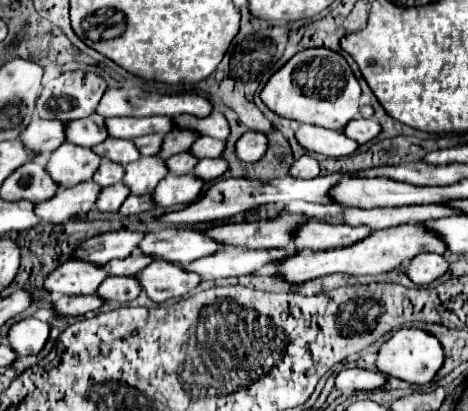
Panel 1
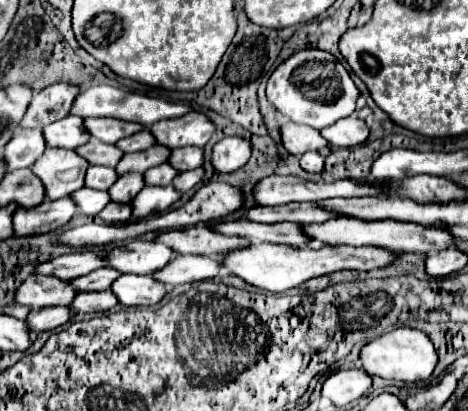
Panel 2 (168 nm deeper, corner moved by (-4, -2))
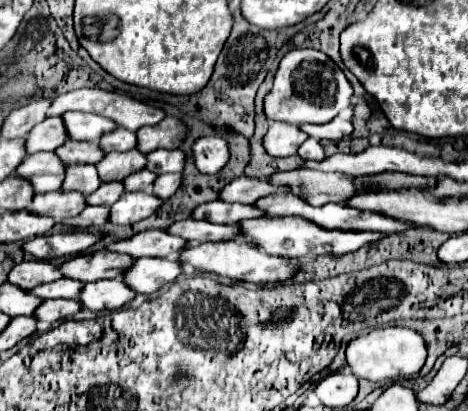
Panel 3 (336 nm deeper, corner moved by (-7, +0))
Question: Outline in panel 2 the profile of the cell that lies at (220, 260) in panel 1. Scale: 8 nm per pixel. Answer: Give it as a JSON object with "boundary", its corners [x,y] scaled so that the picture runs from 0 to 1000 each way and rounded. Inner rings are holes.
{"boundary":[[[378,618],[353,657],[340,657],[327,667],[327,676],[357,686],[361,696],[404,691],[404,686],[429,686],[468,672],[472,633],[464,628],[429,628],[417,618]]]}

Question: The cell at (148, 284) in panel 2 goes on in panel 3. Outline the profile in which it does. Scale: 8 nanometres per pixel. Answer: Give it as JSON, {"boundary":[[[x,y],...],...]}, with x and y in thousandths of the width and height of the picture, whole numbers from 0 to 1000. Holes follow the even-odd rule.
{"boundary":[[[214,681],[205,691],[184,691],[171,706],[171,740],[197,759],[252,754],[278,735],[291,715],[278,701],[265,701],[256,681]]]}

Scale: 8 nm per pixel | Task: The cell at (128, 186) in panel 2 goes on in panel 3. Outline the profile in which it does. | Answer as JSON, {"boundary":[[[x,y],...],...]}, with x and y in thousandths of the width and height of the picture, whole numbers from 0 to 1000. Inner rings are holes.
{"boundary":[[[261,443],[218,448],[205,467],[197,467],[197,472],[184,477],[184,496],[188,501],[222,501],[222,506],[235,506],[261,472],[265,472]]]}

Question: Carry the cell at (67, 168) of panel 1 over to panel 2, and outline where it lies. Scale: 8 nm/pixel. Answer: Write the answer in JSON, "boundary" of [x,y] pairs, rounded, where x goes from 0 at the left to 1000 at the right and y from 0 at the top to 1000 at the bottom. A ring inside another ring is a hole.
{"boundary":[[[105,360],[71,399],[71,418],[96,453],[96,477],[109,487],[139,482],[182,453],[182,418],[190,394],[160,365]]]}

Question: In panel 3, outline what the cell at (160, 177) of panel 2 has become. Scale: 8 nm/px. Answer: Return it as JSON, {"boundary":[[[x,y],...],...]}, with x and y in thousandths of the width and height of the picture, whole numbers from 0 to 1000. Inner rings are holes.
{"boundary":[[[303,409],[303,414],[295,414],[295,418],[286,418],[286,423],[278,423],[278,428],[269,428],[265,438],[261,438],[261,448],[265,448],[265,462],[269,467],[295,467],[295,462],[321,462],[325,457],[325,438],[329,438],[333,428],[325,428],[325,418],[316,418],[312,409]]]}

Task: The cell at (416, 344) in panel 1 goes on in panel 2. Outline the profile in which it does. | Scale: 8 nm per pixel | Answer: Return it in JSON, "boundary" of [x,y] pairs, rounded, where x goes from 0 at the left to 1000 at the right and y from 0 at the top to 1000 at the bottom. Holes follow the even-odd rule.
{"boundary":[[[870,793],[810,818],[806,827],[780,837],[771,852],[776,900],[788,915],[835,920],[835,925],[853,925],[865,934],[891,934],[895,925],[912,925],[934,891],[934,871],[938,866],[925,847],[921,822],[908,808],[887,803],[887,798],[870,798]]]}

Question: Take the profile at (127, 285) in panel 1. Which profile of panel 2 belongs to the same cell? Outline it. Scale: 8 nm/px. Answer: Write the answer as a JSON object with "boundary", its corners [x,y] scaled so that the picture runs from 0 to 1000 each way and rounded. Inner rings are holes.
{"boundary":[[[237,706],[224,710],[169,710],[152,740],[156,759],[224,759],[254,740]]]}

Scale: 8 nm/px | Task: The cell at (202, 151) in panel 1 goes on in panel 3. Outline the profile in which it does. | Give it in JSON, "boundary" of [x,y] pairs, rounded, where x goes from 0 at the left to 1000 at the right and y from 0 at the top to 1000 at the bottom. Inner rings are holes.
{"boundary":[[[329,365],[312,375],[312,414],[329,423],[389,418],[393,370],[389,365]]]}

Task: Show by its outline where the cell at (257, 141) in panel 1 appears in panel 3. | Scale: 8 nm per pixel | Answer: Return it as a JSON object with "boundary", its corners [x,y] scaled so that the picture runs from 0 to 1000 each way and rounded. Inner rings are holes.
{"boundary":[[[436,331],[415,341],[410,384],[432,423],[462,423],[487,394],[487,350],[470,331]]]}

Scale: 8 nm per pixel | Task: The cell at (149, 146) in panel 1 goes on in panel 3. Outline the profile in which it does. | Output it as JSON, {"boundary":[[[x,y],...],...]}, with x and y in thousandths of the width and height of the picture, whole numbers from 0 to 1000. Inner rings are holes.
{"boundary":[[[248,311],[248,316],[239,316],[239,321],[226,321],[226,326],[214,336],[209,355],[214,355],[214,365],[222,365],[226,375],[231,375],[231,370],[244,370],[244,365],[269,370],[269,365],[282,365],[282,360],[291,355],[291,326],[265,316],[265,311]]]}

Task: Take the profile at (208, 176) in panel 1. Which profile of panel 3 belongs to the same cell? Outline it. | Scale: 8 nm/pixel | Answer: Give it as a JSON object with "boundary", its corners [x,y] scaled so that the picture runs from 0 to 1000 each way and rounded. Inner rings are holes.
{"boundary":[[[342,423],[325,443],[325,472],[338,477],[342,487],[359,487],[376,462],[385,457],[385,423]]]}

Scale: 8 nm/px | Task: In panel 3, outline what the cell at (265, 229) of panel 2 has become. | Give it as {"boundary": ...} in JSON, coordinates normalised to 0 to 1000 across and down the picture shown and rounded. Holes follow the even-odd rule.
{"boundary":[[[410,530],[363,545],[355,555],[355,564],[368,569],[368,574],[385,574],[397,589],[410,589],[410,594],[415,589],[419,594],[470,589],[470,584],[491,584],[491,579],[509,574],[504,550],[470,550],[470,545],[453,545],[453,540],[440,540],[440,535],[410,535]]]}

